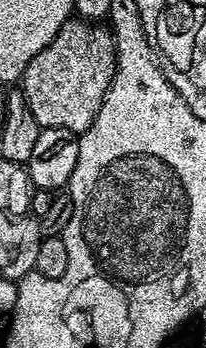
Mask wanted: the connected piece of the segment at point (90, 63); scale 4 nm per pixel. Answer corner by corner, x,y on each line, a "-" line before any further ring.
69,18
62,26
62,30
58,30
56,37
42,51
34,54
34,58
30,58
22,77
22,85
24,84
22,100
28,105
34,122
38,122
41,129
57,128
79,134
86,131
94,122
116,69
114,38
107,27
100,27
104,26
79,18

